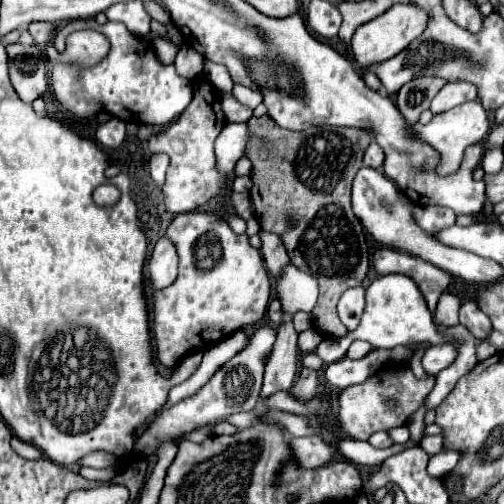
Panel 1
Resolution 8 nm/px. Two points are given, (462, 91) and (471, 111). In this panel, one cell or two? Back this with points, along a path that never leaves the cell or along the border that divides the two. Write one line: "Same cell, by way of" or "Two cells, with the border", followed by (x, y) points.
Two cells, with the border (434, 115), (448, 112), (465, 102), (478, 99)

